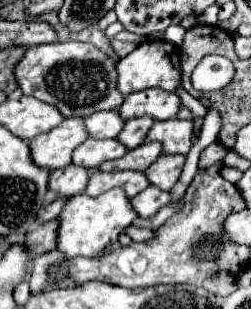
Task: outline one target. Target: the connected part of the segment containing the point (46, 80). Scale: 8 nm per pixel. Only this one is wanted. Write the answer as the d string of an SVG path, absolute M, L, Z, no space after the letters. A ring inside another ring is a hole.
M56 42L28 48L24 60L16 66L16 78L24 96L34 96L56 106L66 118L86 118L98 110L118 110L124 96L118 92L116 60L88 42Z

